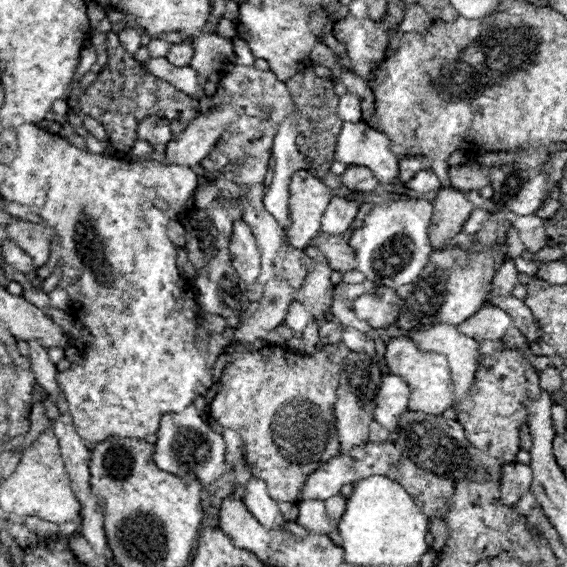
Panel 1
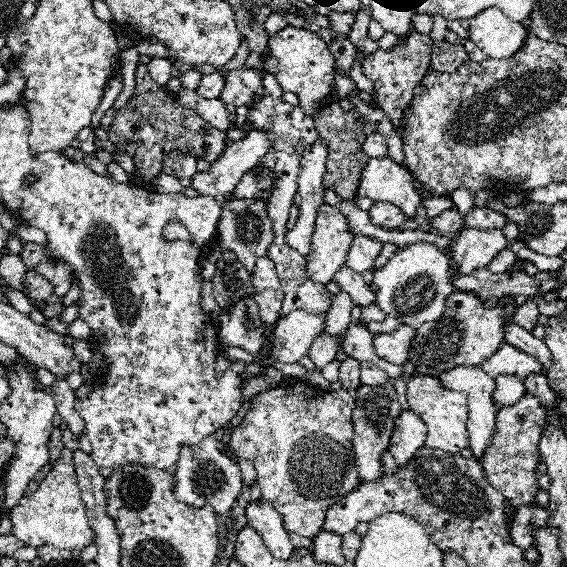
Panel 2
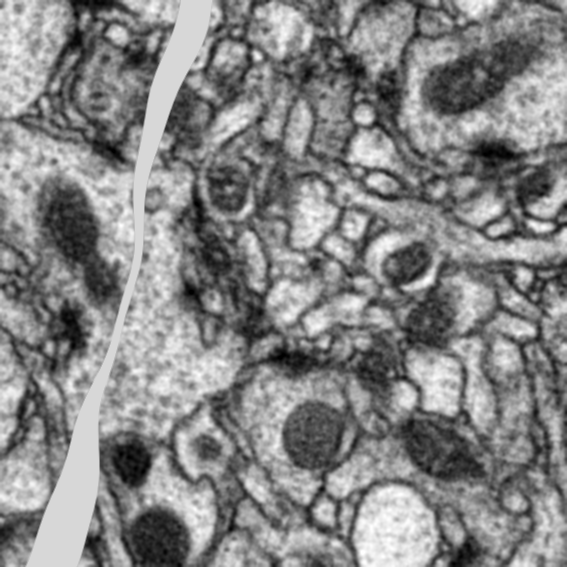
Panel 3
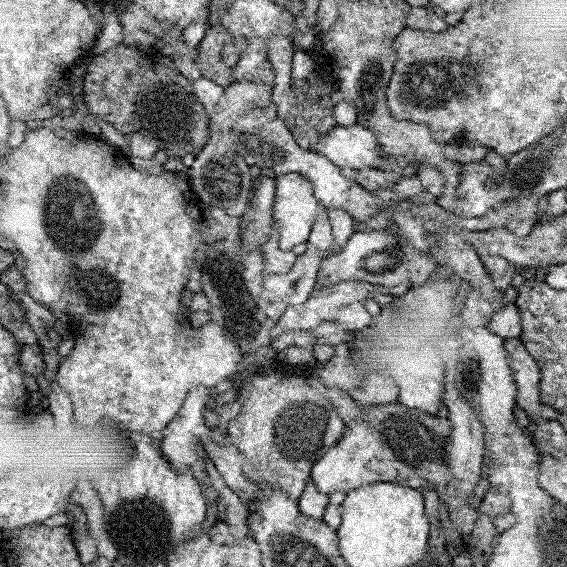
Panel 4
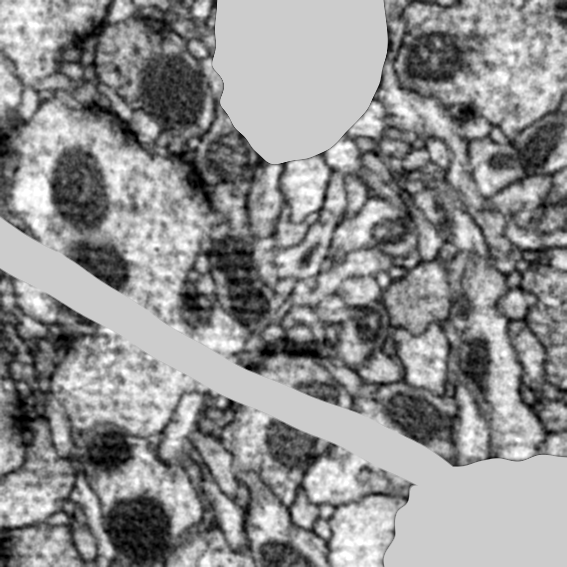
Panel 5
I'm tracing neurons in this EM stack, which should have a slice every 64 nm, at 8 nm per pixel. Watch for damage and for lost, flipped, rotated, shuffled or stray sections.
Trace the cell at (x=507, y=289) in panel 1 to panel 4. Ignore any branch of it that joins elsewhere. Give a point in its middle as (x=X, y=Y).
(x=501, y=272)

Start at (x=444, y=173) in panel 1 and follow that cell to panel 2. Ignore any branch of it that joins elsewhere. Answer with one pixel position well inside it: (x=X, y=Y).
(x=463, y=200)

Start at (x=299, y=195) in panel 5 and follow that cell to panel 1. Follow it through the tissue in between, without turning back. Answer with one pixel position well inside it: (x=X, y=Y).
(x=309, y=197)

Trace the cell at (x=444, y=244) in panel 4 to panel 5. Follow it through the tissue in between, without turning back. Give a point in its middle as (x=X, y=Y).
(x=446, y=211)

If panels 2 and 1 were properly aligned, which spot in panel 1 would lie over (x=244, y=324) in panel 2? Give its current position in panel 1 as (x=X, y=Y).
(x=222, y=291)

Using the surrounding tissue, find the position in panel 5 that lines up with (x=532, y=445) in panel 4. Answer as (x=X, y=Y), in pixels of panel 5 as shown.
(x=539, y=425)

